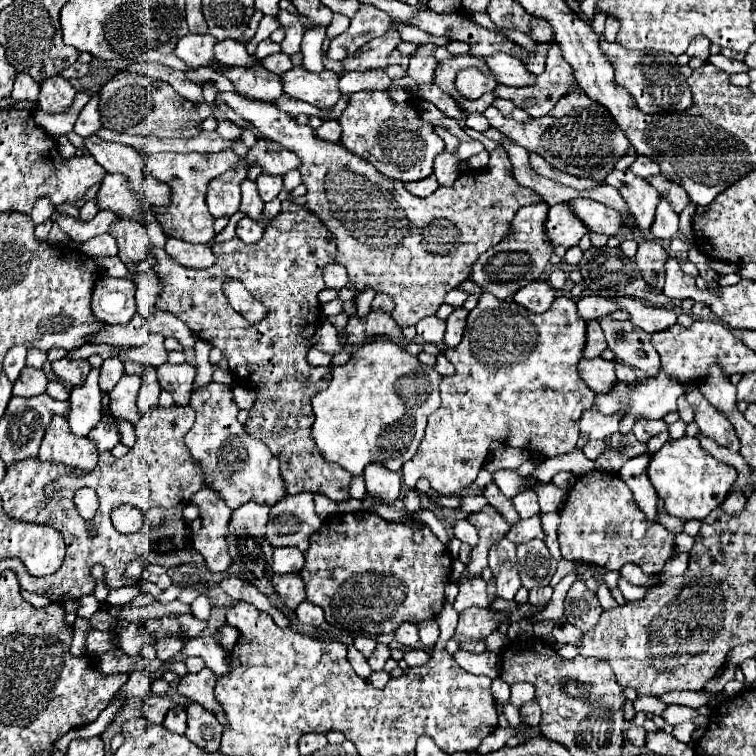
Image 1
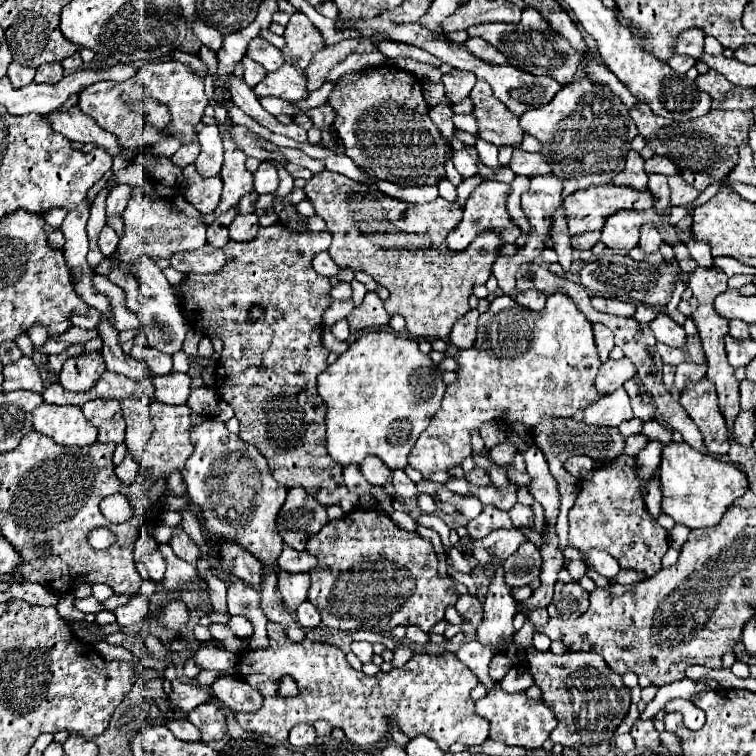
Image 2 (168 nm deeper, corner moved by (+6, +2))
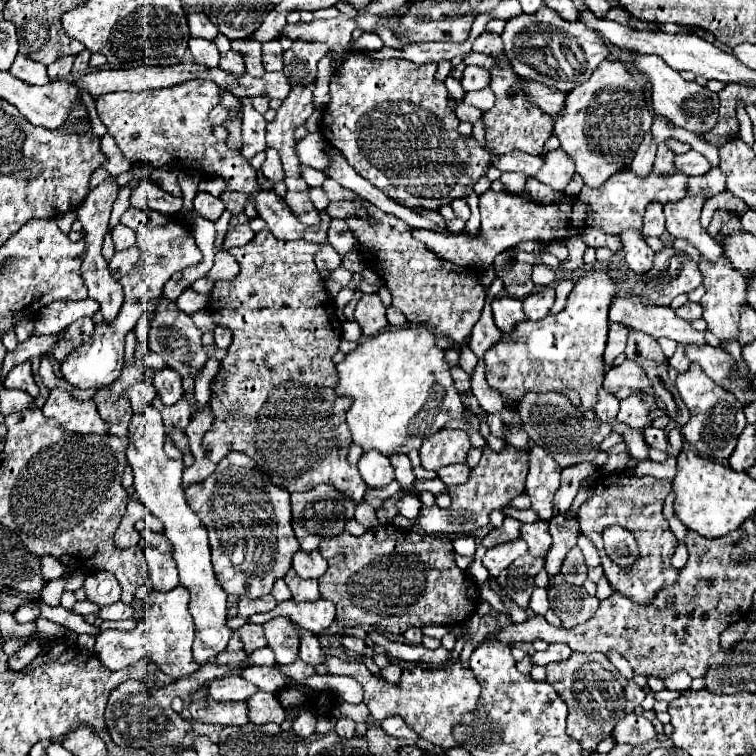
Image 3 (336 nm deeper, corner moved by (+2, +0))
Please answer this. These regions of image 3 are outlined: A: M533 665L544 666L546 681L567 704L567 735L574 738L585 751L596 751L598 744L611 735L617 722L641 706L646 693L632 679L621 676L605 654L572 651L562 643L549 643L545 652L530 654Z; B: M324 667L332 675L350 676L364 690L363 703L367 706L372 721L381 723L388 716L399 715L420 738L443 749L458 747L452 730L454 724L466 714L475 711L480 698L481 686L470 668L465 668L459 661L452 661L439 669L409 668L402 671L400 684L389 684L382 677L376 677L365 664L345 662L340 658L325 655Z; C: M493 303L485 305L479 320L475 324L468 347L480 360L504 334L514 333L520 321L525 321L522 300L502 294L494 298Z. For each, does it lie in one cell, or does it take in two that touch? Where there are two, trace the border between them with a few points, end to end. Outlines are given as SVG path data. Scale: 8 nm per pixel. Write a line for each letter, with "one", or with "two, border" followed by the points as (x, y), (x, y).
A: two, border (572, 651), (566, 659), (553, 661), (544, 666)
B: one
C: two, border (490, 305), (493, 321), (504, 333)

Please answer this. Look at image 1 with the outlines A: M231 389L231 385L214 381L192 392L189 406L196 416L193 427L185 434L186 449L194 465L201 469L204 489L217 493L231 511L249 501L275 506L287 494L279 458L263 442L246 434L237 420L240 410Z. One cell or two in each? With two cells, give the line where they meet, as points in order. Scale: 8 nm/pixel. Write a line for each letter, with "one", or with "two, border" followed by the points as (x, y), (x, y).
A: one

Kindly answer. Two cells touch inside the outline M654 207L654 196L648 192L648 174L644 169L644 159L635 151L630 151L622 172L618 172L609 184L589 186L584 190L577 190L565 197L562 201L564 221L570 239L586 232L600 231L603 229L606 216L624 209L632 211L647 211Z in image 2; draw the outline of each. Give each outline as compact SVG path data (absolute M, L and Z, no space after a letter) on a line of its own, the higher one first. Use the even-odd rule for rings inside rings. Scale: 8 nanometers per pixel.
M630 151L622 172L612 177L610 184L623 185L638 189L639 192L648 191L648 174L644 169L644 159L635 151Z
M610 183L577 190L562 201L564 221L566 222L570 239L586 234L586 232L602 230L606 216L614 215L615 212L623 211L624 209L647 211L648 208L652 207L654 207L654 196L651 196L648 191L639 192L638 189Z

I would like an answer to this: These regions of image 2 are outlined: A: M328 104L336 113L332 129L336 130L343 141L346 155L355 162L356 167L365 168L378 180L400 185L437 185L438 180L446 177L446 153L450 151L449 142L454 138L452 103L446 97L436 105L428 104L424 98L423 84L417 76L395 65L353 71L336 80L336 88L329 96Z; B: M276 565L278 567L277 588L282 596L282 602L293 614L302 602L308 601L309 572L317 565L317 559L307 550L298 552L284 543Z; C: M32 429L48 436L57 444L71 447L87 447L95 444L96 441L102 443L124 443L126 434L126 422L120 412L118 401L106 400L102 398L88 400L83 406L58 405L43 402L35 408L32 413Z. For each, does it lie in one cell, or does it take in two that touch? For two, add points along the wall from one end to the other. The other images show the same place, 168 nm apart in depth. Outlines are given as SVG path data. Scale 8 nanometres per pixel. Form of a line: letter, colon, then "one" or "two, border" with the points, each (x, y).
A: two, border (431, 104), (428, 112), (430, 120), (448, 146)
B: two, border (278, 569), (291, 572), (306, 571), (308, 573)
C: two, border (80, 406), (82, 415), (97, 430), (97, 440)

